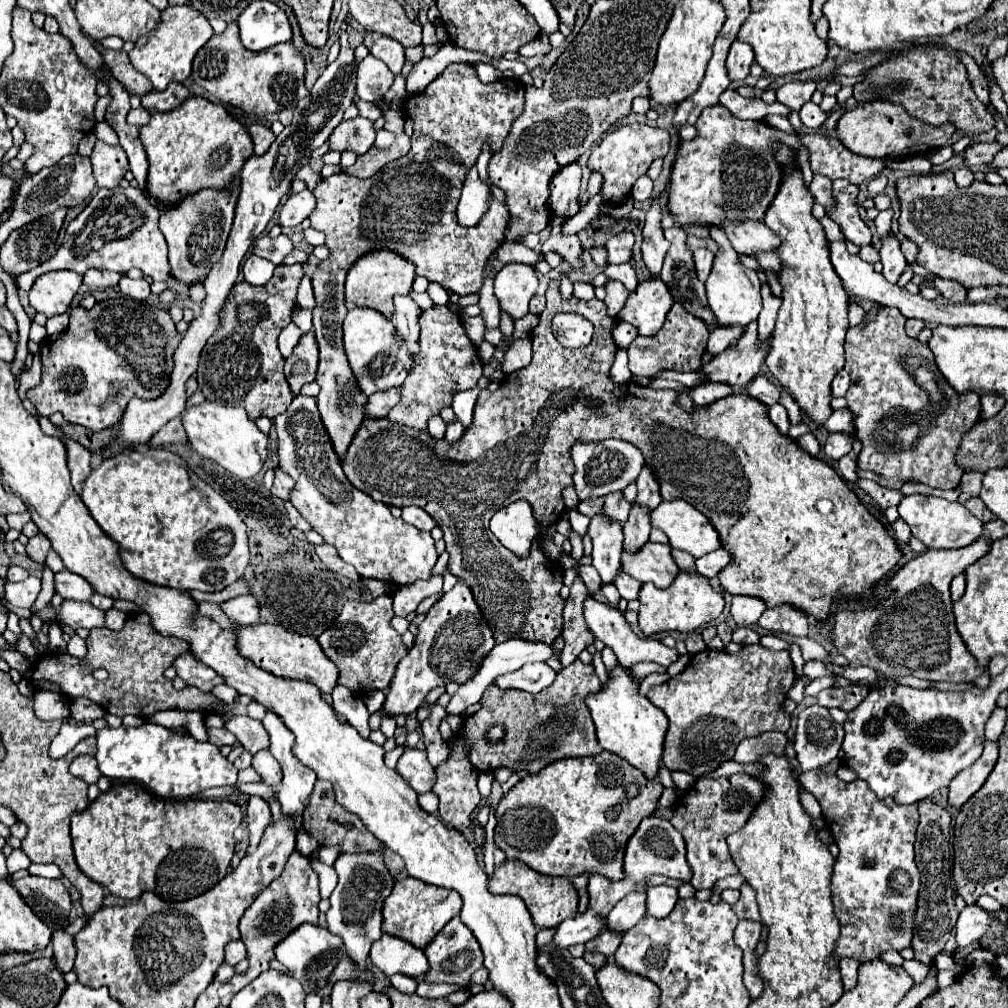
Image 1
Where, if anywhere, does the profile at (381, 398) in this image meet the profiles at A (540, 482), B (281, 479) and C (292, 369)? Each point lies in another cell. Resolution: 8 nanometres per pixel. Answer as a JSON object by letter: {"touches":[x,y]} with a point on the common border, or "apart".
{"A":{"touches":[376,417]},"B":"apart","C":"apart"}

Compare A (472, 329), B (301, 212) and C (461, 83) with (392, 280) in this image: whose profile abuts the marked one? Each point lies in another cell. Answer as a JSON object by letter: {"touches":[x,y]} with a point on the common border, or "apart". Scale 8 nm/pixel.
{"A":"apart","B":"apart","C":{"touches":[364,254]}}

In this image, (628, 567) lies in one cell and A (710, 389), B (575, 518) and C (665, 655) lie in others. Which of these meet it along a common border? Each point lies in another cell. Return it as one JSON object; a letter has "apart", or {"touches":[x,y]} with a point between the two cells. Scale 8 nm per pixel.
{"A":"apart","B":"apart","C":"apart"}

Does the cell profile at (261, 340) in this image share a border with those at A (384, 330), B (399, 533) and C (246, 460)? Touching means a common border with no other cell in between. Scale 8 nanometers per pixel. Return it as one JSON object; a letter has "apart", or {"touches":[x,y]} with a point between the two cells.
{"A":"apart","B":{"touches":[285,409]},"C":{"touches":[232,405]}}

